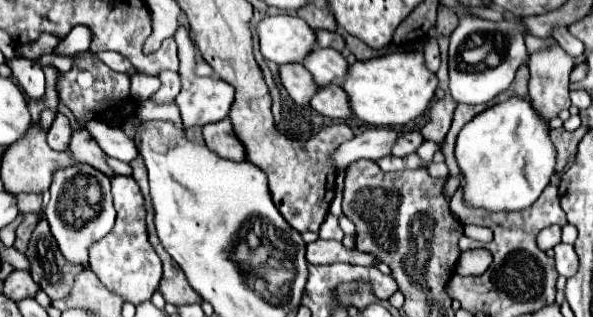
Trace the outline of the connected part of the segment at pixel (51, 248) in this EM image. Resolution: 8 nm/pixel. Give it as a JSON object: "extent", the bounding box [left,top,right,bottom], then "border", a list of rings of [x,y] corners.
{"extent":[26,219,84,299],"border":[[[40,219],[36,225],[26,249],[26,259],[30,261],[32,279],[48,293],[50,299],[66,297],[72,289],[74,277],[84,269],[80,265],[68,265],[68,261],[60,259],[58,245],[46,219]]]}

